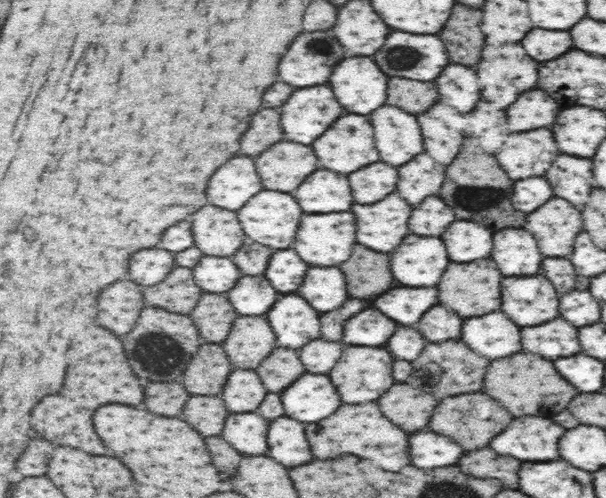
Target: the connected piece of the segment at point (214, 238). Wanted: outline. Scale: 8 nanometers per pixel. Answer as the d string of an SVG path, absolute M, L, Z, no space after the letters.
M206 205L190 217L195 246L206 256L230 257L248 242L234 211Z

